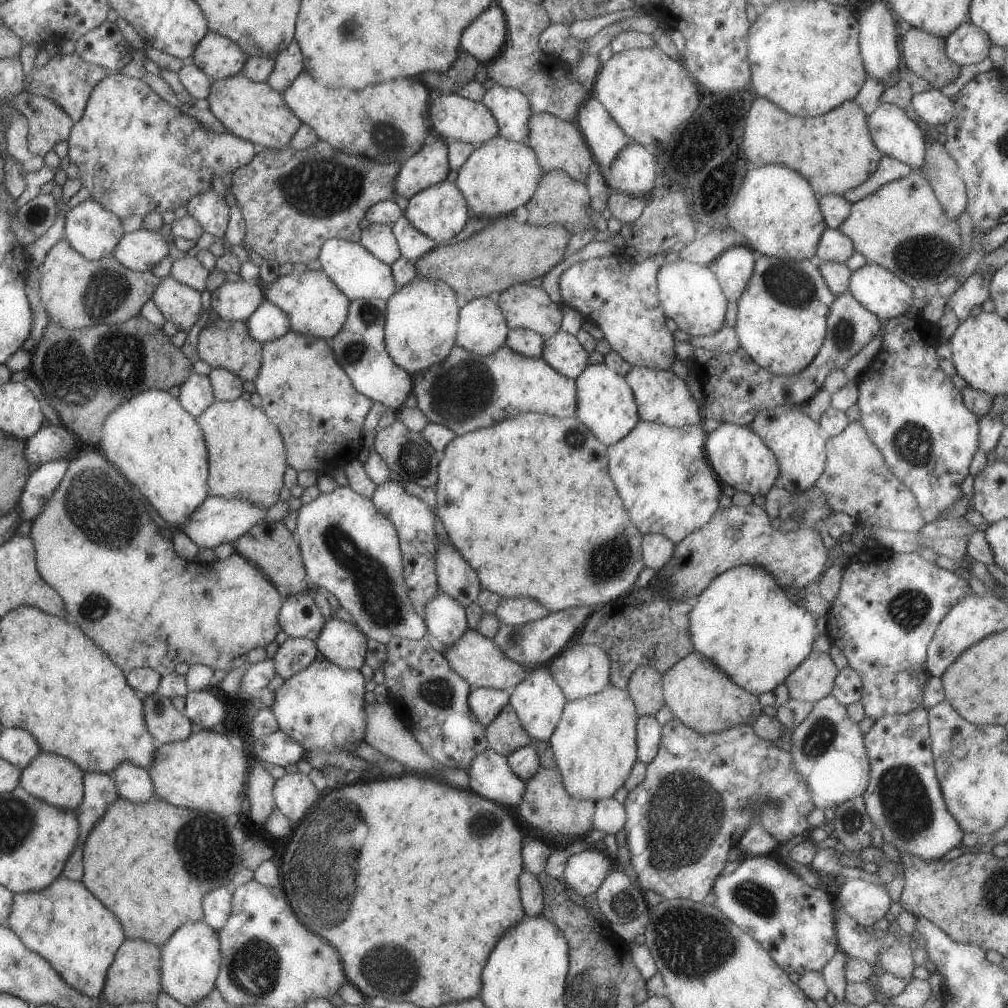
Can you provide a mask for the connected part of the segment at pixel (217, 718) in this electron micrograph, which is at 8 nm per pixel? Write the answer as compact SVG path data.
M210 690L188 691L186 697L186 718L191 720L195 729L217 729L222 727L226 718L226 708L222 700Z

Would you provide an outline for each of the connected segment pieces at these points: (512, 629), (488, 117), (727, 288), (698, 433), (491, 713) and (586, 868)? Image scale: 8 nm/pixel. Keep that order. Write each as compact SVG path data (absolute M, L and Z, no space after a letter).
M572 607L550 613L544 618L525 625L501 624L498 634L492 640L508 658L515 660L521 665L530 666L532 664L533 668L544 667L568 646L568 640L583 628L587 618L594 610L594 607Z
M457 93L431 94L429 126L431 136L470 143L477 149L487 140L499 135L498 121L492 111L483 103L468 99Z
M746 243L734 245L714 260L712 270L727 300L737 301L742 296L752 278L755 262L754 250Z
M640 420L620 442L607 446L610 476L628 509L631 521L643 535L661 534L678 544L690 533L711 524L714 513L720 510L718 499L723 494L723 488L706 459L707 433L707 425L669 427Z
M480 687L469 694L469 707L477 721L486 728L509 703L511 692Z
M592 847L573 854L566 861L563 880L568 888L580 896L594 898L598 887L606 880L612 866L612 858Z

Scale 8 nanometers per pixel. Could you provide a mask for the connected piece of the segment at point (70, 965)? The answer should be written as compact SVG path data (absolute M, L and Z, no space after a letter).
M60 876L45 889L14 894L6 926L18 935L26 948L43 956L73 989L88 997L102 998L108 969L127 938L122 923L94 896L82 881Z

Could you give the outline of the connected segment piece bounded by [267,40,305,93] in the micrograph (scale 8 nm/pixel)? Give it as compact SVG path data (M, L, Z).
M294 40L286 50L282 50L278 54L274 70L270 73L267 83L275 91L282 93L304 70L303 54L300 45Z

